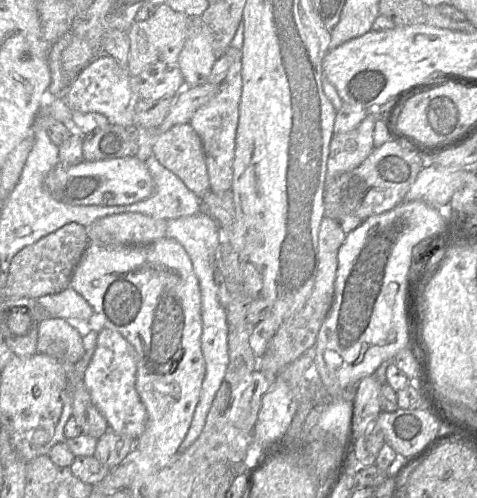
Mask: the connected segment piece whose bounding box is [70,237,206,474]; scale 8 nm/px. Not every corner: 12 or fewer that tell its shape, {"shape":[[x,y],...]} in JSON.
{"shape":[[178,241],[89,242],[70,287],[135,348],[147,422],[126,460],[179,454],[206,373]]}

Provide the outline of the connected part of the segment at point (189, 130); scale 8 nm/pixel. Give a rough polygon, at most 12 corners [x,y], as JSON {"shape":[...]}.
{"shape":[[189,123],[159,134],[153,155],[201,199],[209,191],[202,141]]}

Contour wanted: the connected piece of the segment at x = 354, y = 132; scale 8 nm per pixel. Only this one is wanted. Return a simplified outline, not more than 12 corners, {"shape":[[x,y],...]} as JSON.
{"shape":[[377,119],[333,135],[328,179],[355,169],[375,149]]}

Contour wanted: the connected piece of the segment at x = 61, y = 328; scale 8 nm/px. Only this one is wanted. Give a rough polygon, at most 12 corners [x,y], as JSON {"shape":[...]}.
{"shape":[[68,321],[38,323],[37,351],[75,364],[83,336]]}

